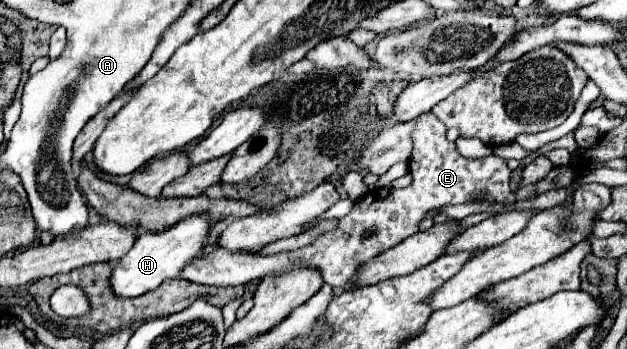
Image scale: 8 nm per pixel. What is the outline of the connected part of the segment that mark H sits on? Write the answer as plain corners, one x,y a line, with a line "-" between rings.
193,215
163,233
139,235
135,245
129,249
129,253
123,259
119,259
117,265
113,267
113,273
109,277
111,291
123,299
139,297
159,287
165,279
175,279
183,271
183,267
203,251
209,229
211,229
211,221
205,215

